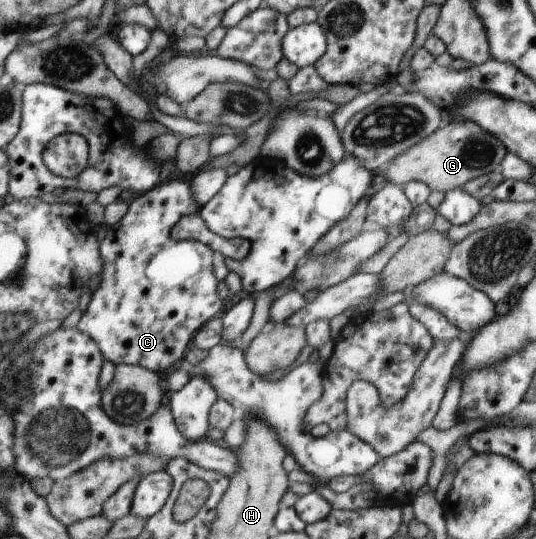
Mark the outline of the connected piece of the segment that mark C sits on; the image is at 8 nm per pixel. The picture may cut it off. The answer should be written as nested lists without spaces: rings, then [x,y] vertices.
[[[175,178],[137,195],[127,214],[119,222],[107,226],[107,235],[99,248],[103,260],[101,282],[92,293],[77,326],[94,339],[104,360],[115,365],[144,366],[158,373],[165,371],[184,358],[199,328],[220,314],[223,303],[217,293],[218,280],[213,270],[214,250],[198,240],[175,240],[170,237],[171,229],[183,216],[198,214],[201,209],[191,196],[191,183]]]

